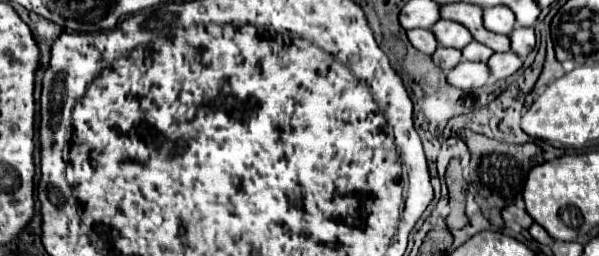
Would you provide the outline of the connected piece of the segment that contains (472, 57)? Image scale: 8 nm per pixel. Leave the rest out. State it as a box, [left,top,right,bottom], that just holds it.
[462,41,494,63]

